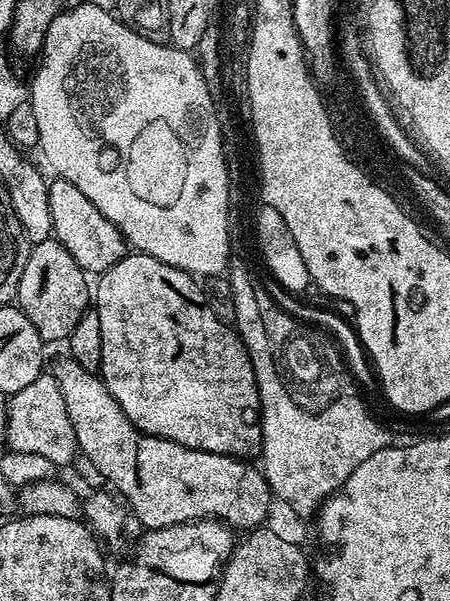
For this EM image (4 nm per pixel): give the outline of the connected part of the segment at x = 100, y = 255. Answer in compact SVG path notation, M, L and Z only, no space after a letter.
M60 178L49 180L49 205L51 206L51 226L53 236L65 247L67 254L79 262L86 274L106 272L115 262L119 262L127 254L125 237L71 182Z

